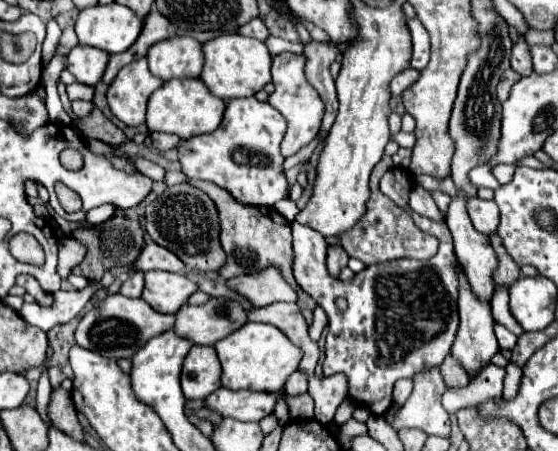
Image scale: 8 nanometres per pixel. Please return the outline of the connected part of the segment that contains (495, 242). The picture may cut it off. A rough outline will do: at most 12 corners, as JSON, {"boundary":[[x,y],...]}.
{"boundary":[[498,233],[490,243],[498,257],[492,275],[494,289],[510,287],[522,275],[506,253]]}

